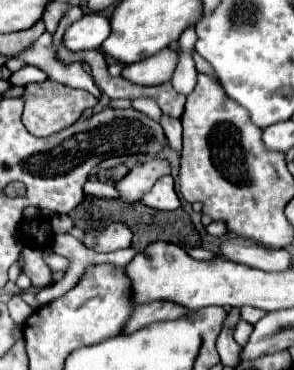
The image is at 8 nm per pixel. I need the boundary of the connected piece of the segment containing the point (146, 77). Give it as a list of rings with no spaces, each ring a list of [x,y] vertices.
[[[163,49],[143,61],[125,65],[123,77],[135,81],[137,85],[161,85],[171,81],[177,67],[177,53],[173,49]]]

